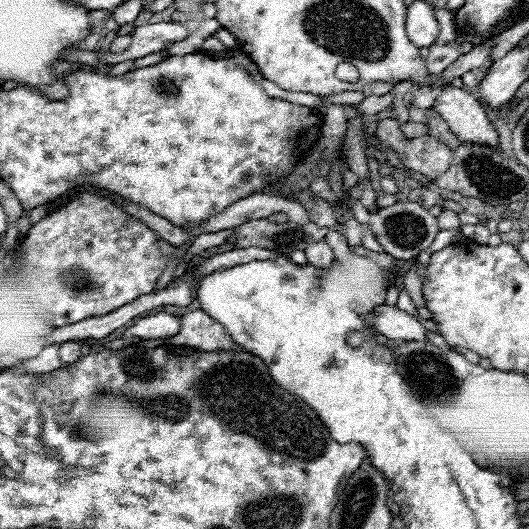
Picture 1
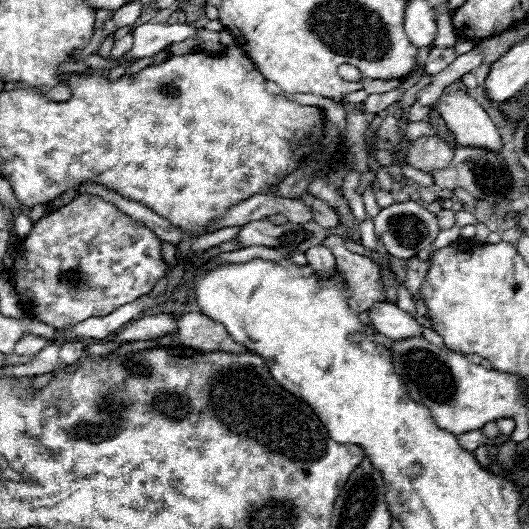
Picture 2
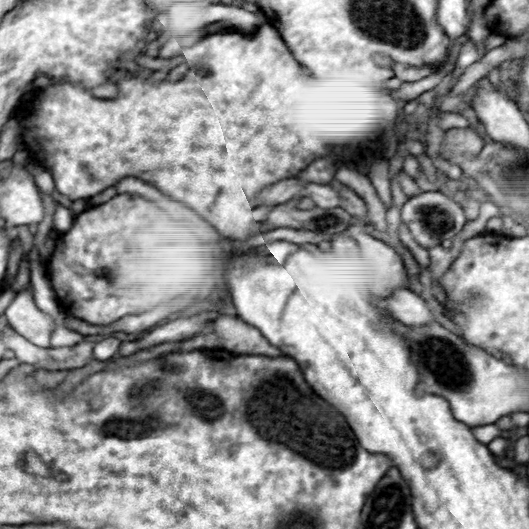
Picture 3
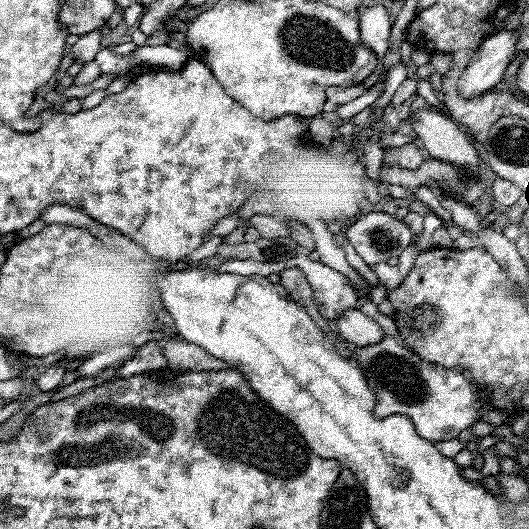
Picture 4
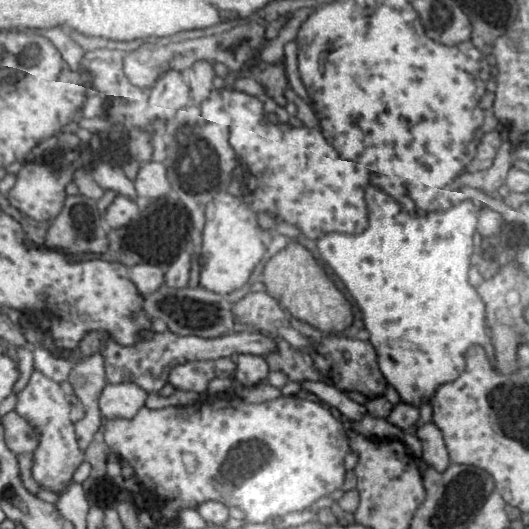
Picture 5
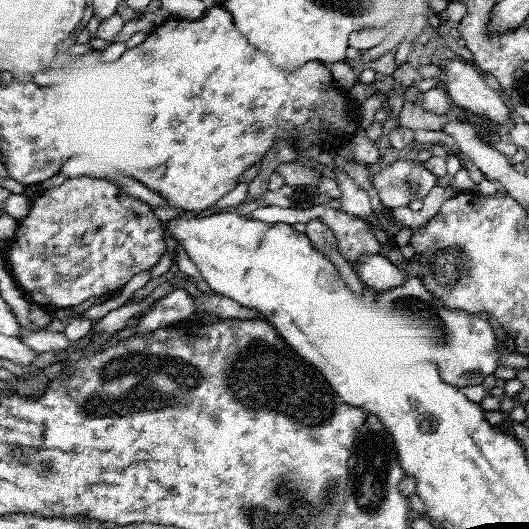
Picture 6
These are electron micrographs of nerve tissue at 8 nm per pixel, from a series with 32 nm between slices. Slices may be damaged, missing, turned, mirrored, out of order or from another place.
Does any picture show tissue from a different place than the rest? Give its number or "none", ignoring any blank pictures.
5

